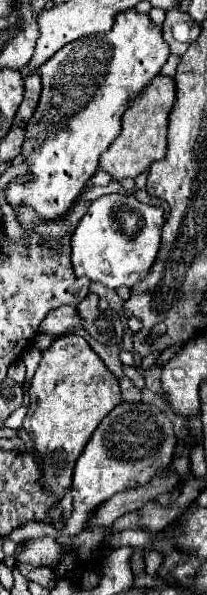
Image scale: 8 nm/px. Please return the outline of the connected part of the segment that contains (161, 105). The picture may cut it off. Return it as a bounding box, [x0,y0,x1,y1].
[100,75,176,179]

